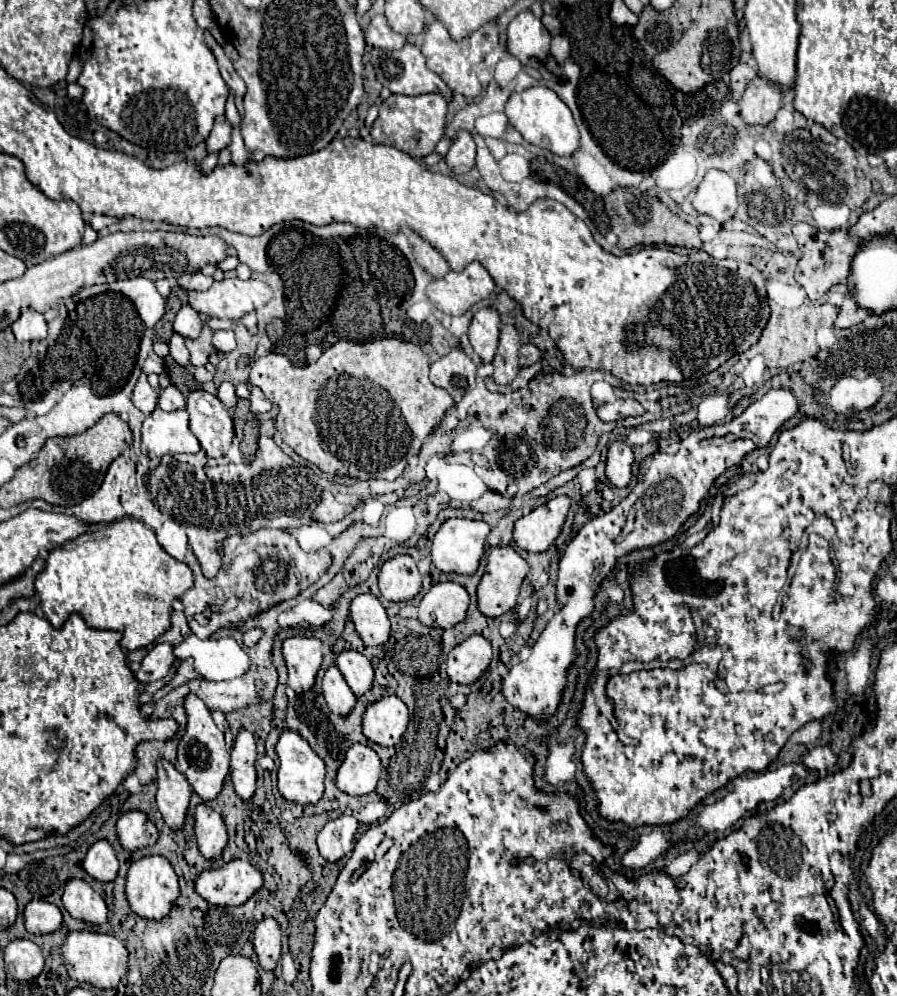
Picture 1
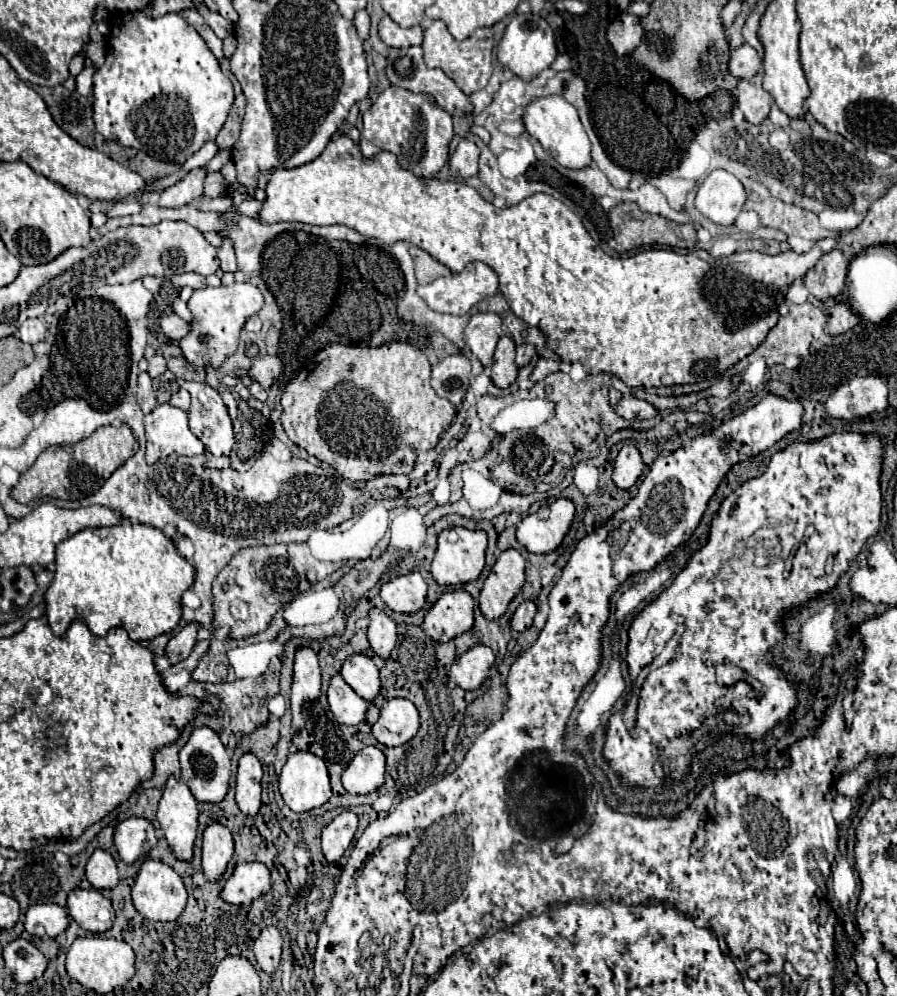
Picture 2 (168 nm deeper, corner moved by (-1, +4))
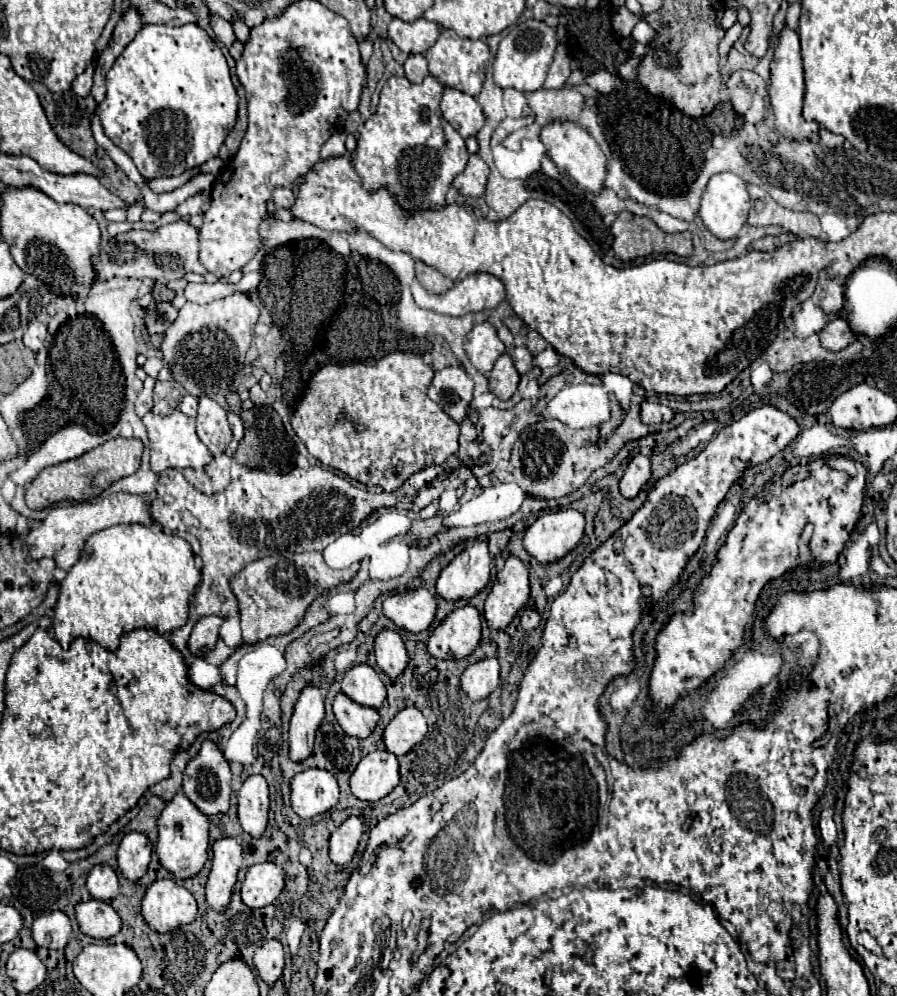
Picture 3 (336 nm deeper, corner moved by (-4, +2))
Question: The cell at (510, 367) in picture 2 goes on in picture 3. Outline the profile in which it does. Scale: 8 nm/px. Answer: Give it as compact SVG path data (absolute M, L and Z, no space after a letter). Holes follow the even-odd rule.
M508 352L502 354L496 360L494 368L488 372L488 382L490 382L490 390L502 400L508 400L516 392L518 382L520 382L520 374L514 368L514 362Z

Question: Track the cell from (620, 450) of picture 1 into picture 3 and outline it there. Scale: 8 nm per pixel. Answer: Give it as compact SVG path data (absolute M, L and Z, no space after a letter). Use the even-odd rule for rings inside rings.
M636 454L624 470L624 476L620 480L620 494L624 498L634 498L648 480L650 480L650 460L642 454Z

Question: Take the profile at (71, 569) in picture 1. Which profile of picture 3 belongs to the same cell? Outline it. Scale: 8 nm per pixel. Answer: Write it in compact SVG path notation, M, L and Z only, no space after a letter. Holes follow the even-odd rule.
M142 524L112 526L86 538L80 560L68 570L60 582L60 596L54 606L52 630L62 648L78 636L96 640L108 650L118 648L118 640L124 632L146 628L158 634L168 634L182 628L188 620L188 600L200 582L200 570L194 564L192 548L186 540L176 534L164 534Z

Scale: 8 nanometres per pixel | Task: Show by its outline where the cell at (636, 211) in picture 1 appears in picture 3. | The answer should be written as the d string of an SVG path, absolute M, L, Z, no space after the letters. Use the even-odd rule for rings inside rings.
M620 212L610 232L614 234L614 252L620 260L636 260L642 256L666 252L678 256L692 256L692 232L666 234L654 220L646 216L634 216L632 212Z

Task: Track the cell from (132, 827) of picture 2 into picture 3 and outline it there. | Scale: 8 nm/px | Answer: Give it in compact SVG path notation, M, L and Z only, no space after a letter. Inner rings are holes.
M128 832L118 846L118 868L128 880L140 880L150 864L152 844L142 832Z

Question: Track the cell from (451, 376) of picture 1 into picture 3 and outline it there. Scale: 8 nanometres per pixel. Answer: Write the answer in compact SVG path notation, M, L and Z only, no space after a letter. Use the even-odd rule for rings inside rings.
M446 366L436 372L428 396L456 422L462 422L472 400L474 380L462 366Z

